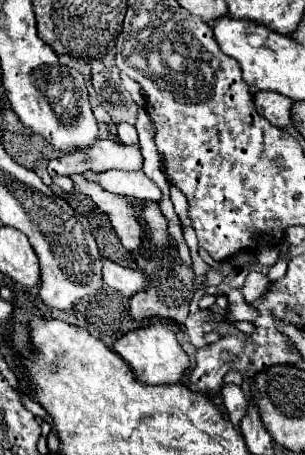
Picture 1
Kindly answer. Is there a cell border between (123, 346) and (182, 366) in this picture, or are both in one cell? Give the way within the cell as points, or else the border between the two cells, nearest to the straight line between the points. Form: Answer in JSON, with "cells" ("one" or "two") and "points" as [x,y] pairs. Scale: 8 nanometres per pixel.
{"cells":"one","points":[[163,360]]}

